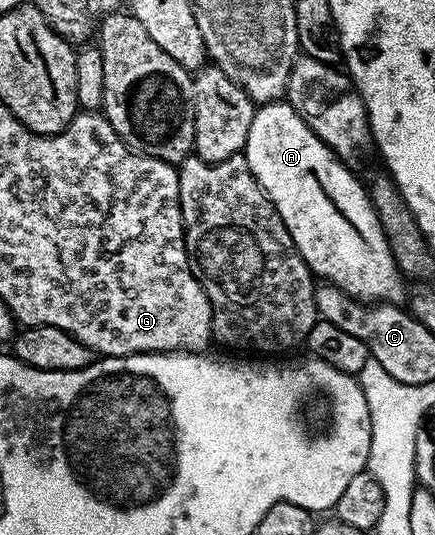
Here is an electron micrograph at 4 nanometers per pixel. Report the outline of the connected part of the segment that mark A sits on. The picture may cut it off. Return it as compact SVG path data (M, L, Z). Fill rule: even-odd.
M272 102L256 107L245 155L249 170L262 186L264 194L274 202L277 214L285 222L301 258L320 281L336 284L355 300L397 305L404 303L405 276L395 264L389 242L385 242L381 222L377 222L377 214L367 196L366 187L361 183L360 177L358 180L347 169L348 165L329 146L325 146L325 142L321 142L321 138L317 138L313 130L309 130L301 114L297 114L291 104Z

